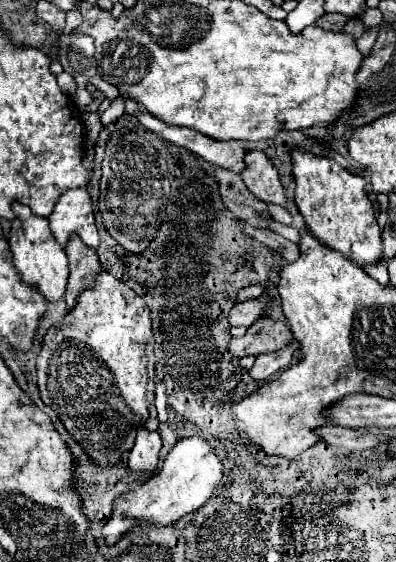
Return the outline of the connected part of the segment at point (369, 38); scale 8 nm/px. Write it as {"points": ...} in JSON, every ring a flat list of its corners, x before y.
{"points":[[379,27,370,28,360,38,356,40,356,44,360,52,366,56,369,55,378,35]]}

